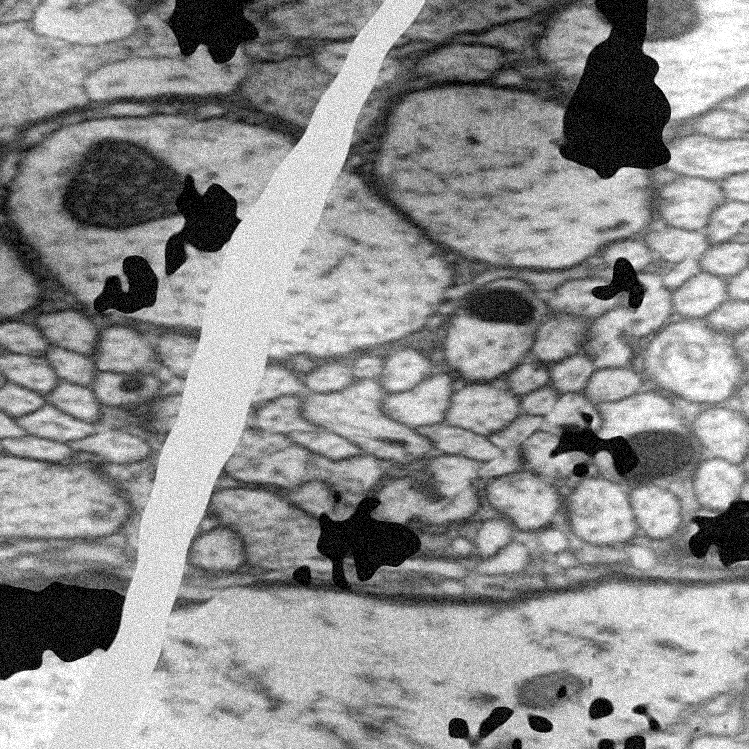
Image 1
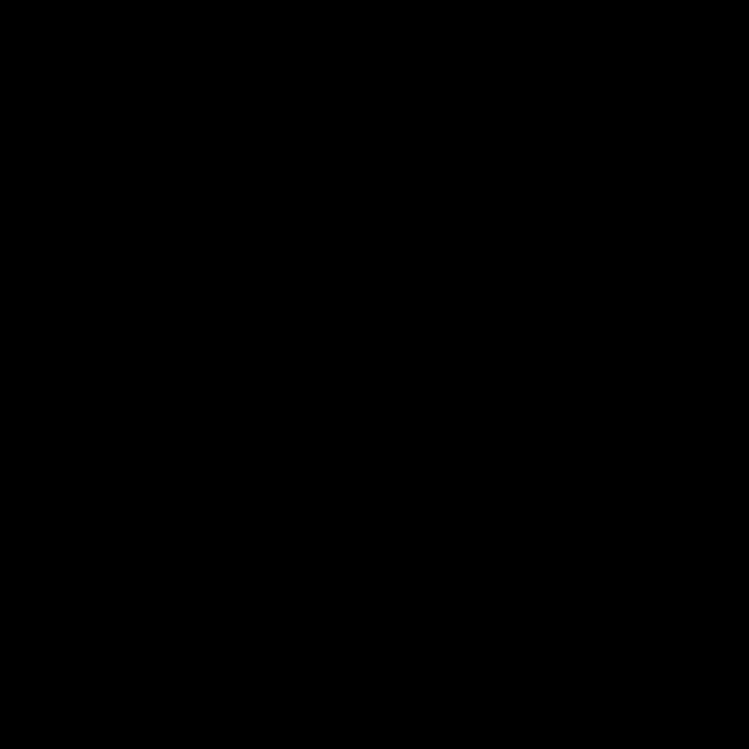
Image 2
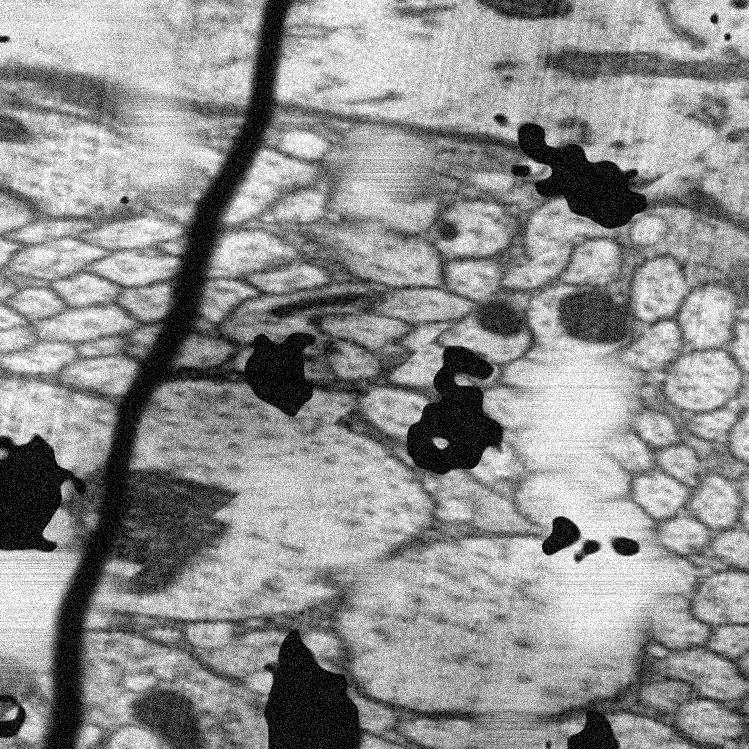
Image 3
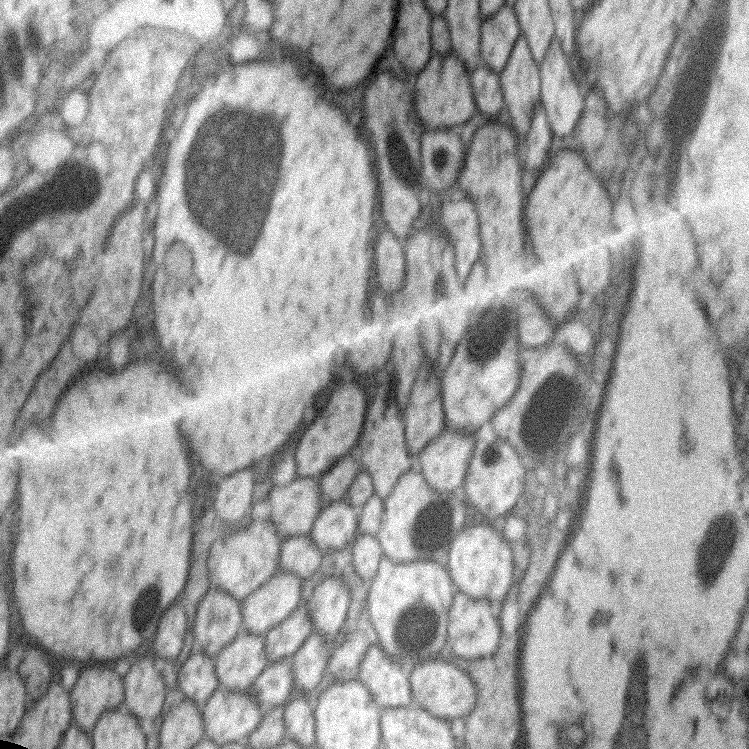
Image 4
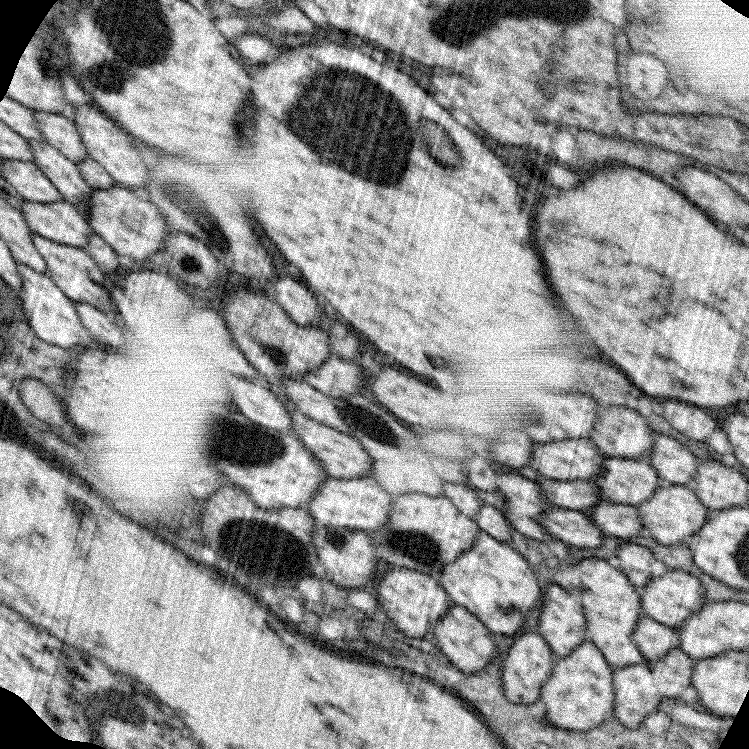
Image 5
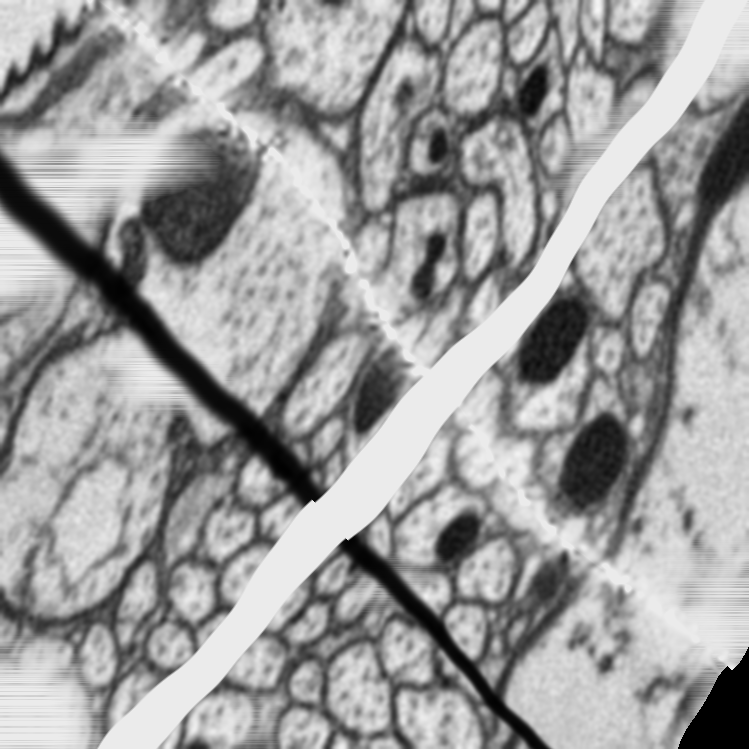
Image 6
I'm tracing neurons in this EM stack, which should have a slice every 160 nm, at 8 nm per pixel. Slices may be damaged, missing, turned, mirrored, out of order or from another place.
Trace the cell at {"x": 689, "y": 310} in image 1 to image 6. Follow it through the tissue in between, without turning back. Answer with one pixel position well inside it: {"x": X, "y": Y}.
{"x": 276, "y": 523}

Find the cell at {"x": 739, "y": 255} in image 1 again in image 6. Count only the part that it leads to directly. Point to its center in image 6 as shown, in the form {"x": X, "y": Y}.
{"x": 227, "y": 530}

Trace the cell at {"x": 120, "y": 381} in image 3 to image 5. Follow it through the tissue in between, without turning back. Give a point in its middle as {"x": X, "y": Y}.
{"x": 109, "y": 146}

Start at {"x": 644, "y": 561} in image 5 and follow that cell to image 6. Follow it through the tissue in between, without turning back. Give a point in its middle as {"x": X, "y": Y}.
{"x": 306, "y": 685}

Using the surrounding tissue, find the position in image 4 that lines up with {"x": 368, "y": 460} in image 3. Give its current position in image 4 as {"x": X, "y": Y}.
{"x": 280, "y": 399}

